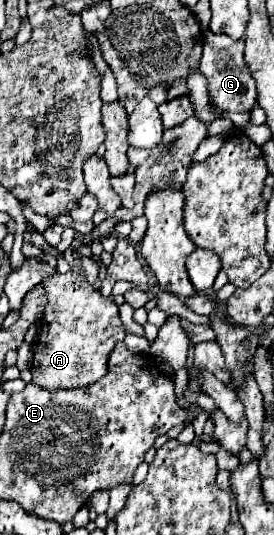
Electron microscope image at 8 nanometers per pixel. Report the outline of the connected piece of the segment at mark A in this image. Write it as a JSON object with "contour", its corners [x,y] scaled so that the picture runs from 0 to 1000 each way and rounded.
{"contour":[[[274,480],[266,499],[237,514],[186,514],[157,525],[164,540],[179,544],[179,566],[157,581],[157,604],[150,604],[150,626],[128,649],[128,667],[113,682],[120,697],[120,716],[150,727],[274,727],[274,723],[318,723],[369,705],[391,701],[391,675],[405,664],[405,652],[434,637],[456,634],[456,611],[434,596],[434,574],[405,555],[376,555],[303,514],[296,507],[296,488]]]}

